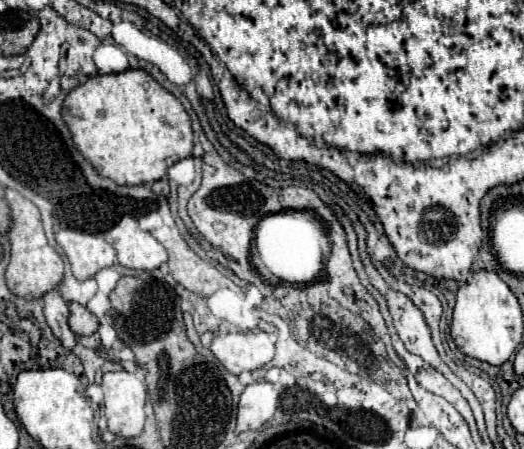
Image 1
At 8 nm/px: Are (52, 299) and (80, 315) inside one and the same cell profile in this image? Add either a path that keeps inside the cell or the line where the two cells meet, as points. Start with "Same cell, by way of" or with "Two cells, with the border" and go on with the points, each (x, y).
Two cells, with the border (70, 303), (70, 314), (68, 317), (68, 323), (71, 327), (71, 330), (75, 332), (75, 334), (78, 337)

